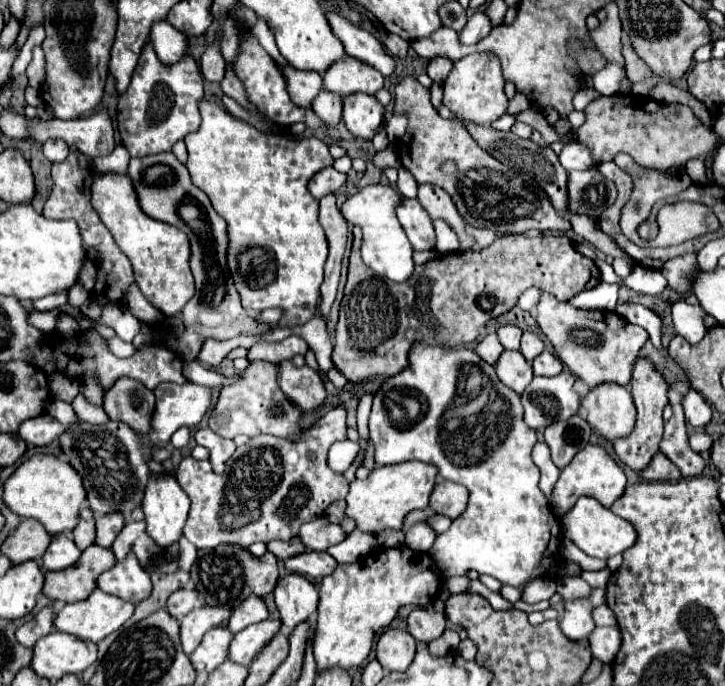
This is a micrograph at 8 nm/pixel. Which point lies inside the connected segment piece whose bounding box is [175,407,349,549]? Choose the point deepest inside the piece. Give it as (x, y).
(273, 485)

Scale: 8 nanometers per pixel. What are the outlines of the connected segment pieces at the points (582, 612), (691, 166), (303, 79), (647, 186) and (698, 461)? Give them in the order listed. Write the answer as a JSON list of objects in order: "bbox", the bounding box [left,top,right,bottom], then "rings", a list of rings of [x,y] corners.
[{"bbox":[561,589,605,641],"rings":[[[593,589],[589,597],[581,597],[577,601],[563,601],[563,617],[561,617],[561,631],[573,639],[579,641],[583,637],[589,637],[589,633],[595,629],[593,621],[593,609],[597,605],[605,603],[605,591]]]},{"bbox":[685,157,707,185],"rings":[[[701,157],[689,159],[689,161],[685,163],[685,171],[687,171],[687,175],[689,175],[695,183],[701,183],[701,185],[707,183],[707,179],[705,179],[705,165],[703,165],[703,159],[701,159]]]},{"bbox":[281,67,321,109],"rings":[[[281,67],[285,79],[287,79],[287,91],[291,95],[291,101],[297,107],[311,109],[313,97],[321,91],[321,75],[313,71],[297,71],[293,67]]]},{"bbox":[613,153,693,247],"rings":[[[617,153],[617,157],[615,157],[613,161],[633,177],[633,193],[631,193],[629,203],[623,207],[623,213],[621,213],[621,231],[623,231],[623,235],[625,235],[629,241],[633,241],[635,245],[645,247],[647,241],[639,239],[639,235],[637,235],[637,231],[635,231],[637,225],[649,217],[649,209],[655,205],[655,201],[659,201],[659,199],[669,199],[669,197],[679,195],[679,193],[681,193],[683,189],[687,189],[693,181],[691,181],[685,173],[679,173],[679,171],[675,173],[675,171],[641,169],[641,165],[637,165],[632,157],[625,155],[625,153]]]},{"bbox":[659,389,705,477],"rings":[[[669,389],[669,403],[673,407],[673,417],[665,423],[665,435],[659,447],[679,467],[683,477],[697,477],[705,469],[705,459],[699,453],[693,453],[687,441],[687,422],[681,409],[681,393],[677,389]]]}]

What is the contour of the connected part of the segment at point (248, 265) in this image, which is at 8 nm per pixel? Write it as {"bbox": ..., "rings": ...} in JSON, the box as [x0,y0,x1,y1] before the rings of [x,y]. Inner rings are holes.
{"bbox":[185,101,333,327],"rings":[[[201,101],[199,103],[199,111],[201,111],[201,125],[195,133],[189,133],[185,137],[185,145],[187,145],[187,151],[189,151],[189,159],[187,159],[187,169],[191,173],[191,179],[193,183],[207,193],[207,197],[211,199],[215,211],[227,221],[227,231],[229,231],[229,253],[227,253],[227,263],[229,263],[229,269],[231,269],[231,275],[233,275],[233,281],[235,281],[235,287],[241,295],[241,303],[245,309],[255,309],[255,311],[263,311],[263,309],[283,309],[283,317],[281,317],[281,327],[299,327],[303,323],[307,323],[311,317],[315,317],[317,309],[319,309],[319,299],[321,299],[321,281],[323,281],[323,267],[325,267],[325,261],[327,261],[327,237],[325,237],[325,231],[321,229],[321,223],[317,219],[317,213],[319,213],[319,201],[309,193],[307,189],[307,183],[309,179],[323,167],[329,167],[333,165],[333,157],[329,155],[329,149],[323,141],[315,139],[315,137],[305,137],[305,139],[290,139],[285,135],[279,133],[261,133],[257,131],[255,127],[239,121],[239,119],[233,119],[229,113],[225,113],[225,109],[221,109],[219,105],[215,103],[207,103],[207,101]]]}

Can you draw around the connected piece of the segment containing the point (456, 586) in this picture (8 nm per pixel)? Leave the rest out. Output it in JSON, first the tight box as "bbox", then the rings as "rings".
{"bbox":[446,576,470,595],"rings":[[[453,576],[446,579],[446,585],[451,595],[467,591],[470,579],[464,576]]]}

